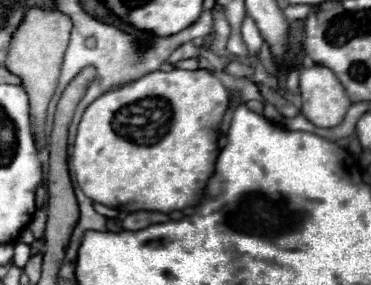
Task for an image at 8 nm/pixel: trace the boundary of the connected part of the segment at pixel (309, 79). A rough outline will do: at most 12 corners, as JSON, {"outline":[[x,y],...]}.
{"outline":[[326,66],[300,72],[302,114],[320,128],[344,120],[350,100]]}

